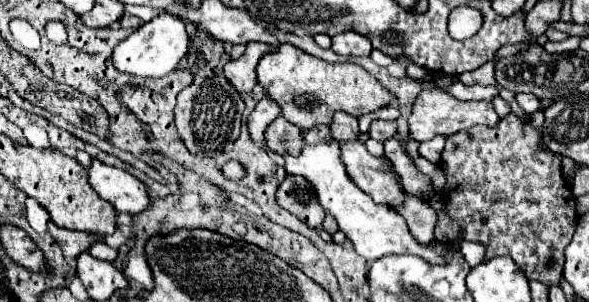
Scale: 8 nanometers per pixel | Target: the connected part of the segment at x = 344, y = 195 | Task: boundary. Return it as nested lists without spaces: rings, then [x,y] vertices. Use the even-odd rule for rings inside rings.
[[[321,141],[317,145],[305,145],[299,157],[285,157],[285,169],[287,173],[301,175],[313,183],[323,209],[337,219],[339,229],[353,241],[355,251],[367,261],[375,261],[393,253],[411,253],[411,255],[419,255],[427,259],[433,265],[445,265],[447,257],[437,253],[431,245],[419,243],[409,233],[405,219],[395,209],[387,205],[377,205],[367,193],[363,193],[353,181],[349,181],[349,175],[345,173],[341,165],[339,153],[341,151],[337,141],[331,141],[331,143]]]

